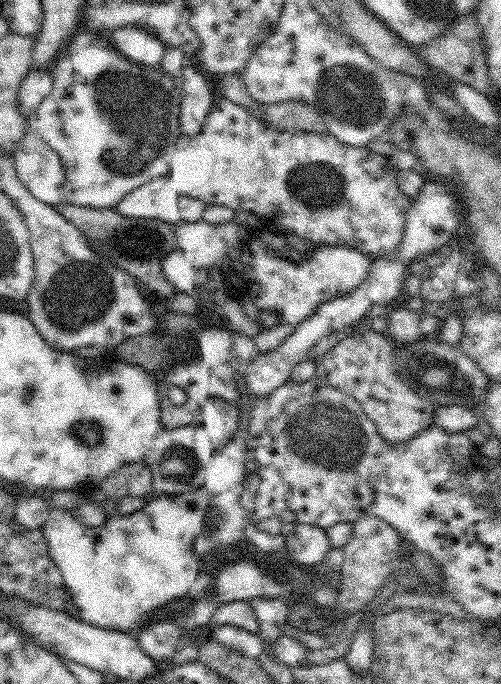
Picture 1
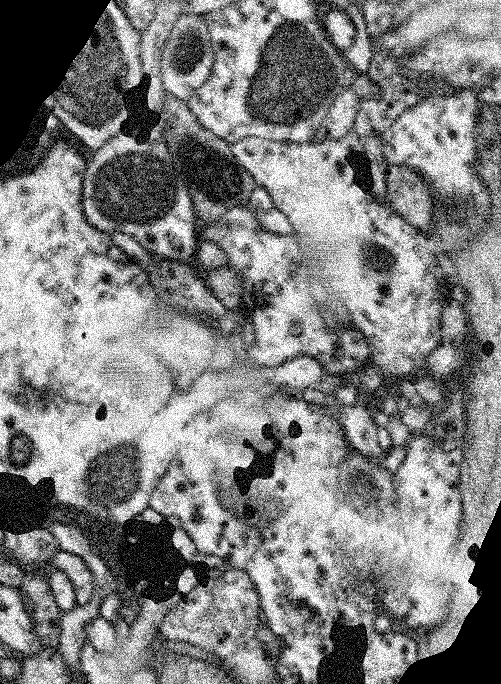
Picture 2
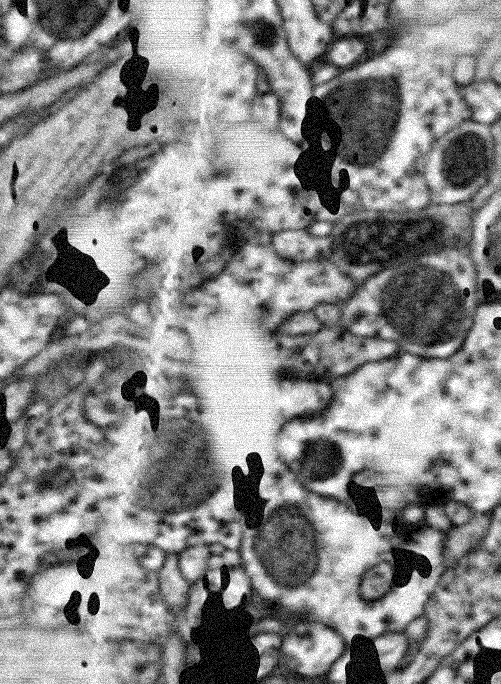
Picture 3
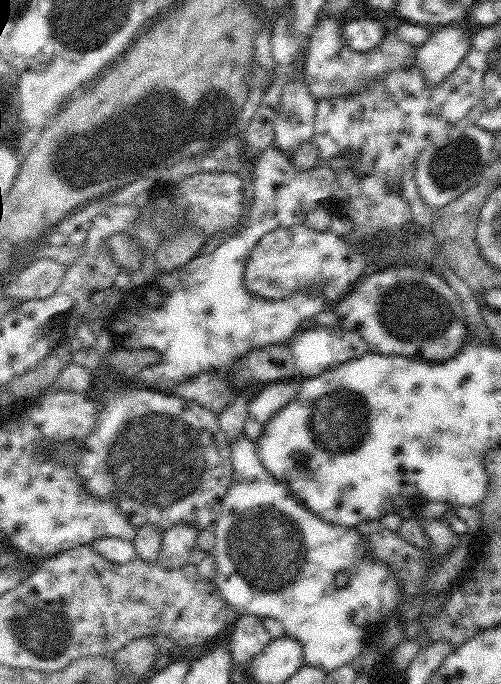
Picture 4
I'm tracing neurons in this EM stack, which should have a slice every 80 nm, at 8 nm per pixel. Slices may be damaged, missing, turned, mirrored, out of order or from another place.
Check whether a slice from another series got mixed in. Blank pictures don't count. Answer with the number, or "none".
none

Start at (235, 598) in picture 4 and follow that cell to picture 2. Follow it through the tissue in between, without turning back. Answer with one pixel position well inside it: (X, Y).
(95, 460)

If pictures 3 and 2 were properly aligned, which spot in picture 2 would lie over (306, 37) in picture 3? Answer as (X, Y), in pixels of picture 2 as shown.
(384, 47)

